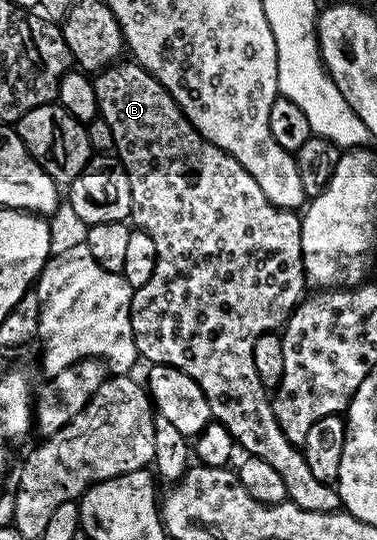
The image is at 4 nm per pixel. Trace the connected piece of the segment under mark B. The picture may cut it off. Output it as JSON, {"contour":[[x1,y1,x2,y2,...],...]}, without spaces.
{"contour":[[113,63,107,69,101,69,99,73,95,74,92,86,96,92,98,107,100,108,98,116,106,123,110,123,110,131,114,131,114,143,116,144,115,156,119,157,124,165,126,175,130,179,130,191,132,192,131,224,135,228,147,231,150,239,154,239,154,247,156,248,156,266,154,267,154,275,150,275,150,283,146,283,142,288,135,290,131,297,133,337,139,356,144,361,145,359,148,360,148,363,152,365,174,367,178,371,190,375,190,379,194,379,194,383,198,383,198,387,202,387,202,391,208,396,212,421,226,427,226,431,230,431,233,442,239,448,241,445,247,456,262,459,266,463,270,463,270,467,274,467,274,471,278,471,278,475,282,478,282,484,286,487,288,500,293,501,295,505,306,511,335,513,341,508,339,491,337,491,335,484,318,480,311,473,310,466,306,463,303,448,297,447,294,443,290,443,290,439,286,439,282,427,278,427,278,419,274,419,269,390,264,388,262,379,258,379,258,370,254,368,254,343,263,333,283,330,292,310,300,304,306,293,304,290,304,285,306,286,304,260,302,259,301,214,270,203,270,199,266,199,266,194,262,192,262,187,258,187,258,183,254,183,254,175,250,175,250,171,246,171,246,167,242,167,242,163,238,163,238,159,234,159,226,151,222,151,217,145,207,141,190,123,188,116,180,110,179,103,162,87,162,83,151,77,139,63,120,64]]}

